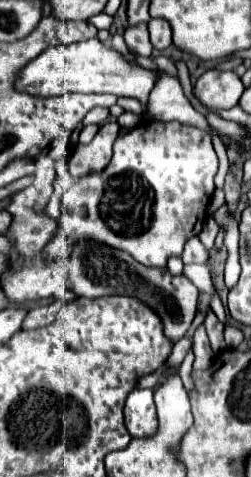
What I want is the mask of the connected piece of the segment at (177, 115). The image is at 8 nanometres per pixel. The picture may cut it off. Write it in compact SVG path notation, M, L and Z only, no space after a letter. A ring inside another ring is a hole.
M130 49L129 52L134 55L140 66L158 74L156 84L154 84L150 98L148 98L146 110L144 110L150 120L162 120L162 122L164 120L178 120L178 122L194 124L194 126L208 130L206 116L200 110L196 110L192 106L192 102L184 96L182 86L176 76L170 76L166 70L160 70L151 58L142 58Z

